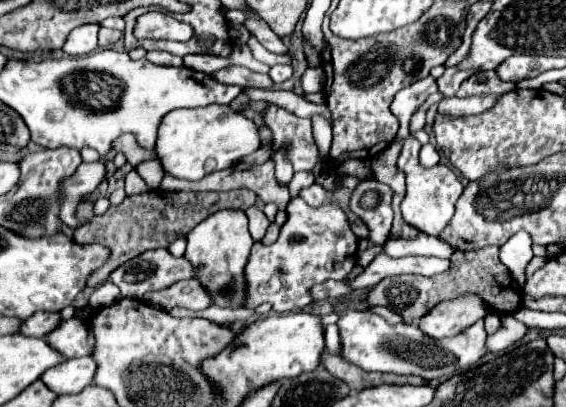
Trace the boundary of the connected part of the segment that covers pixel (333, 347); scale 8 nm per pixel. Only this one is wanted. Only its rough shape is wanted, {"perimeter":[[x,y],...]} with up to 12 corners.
{"perimeter":[[337,325],[325,327],[325,347],[329,353],[339,353]]}

